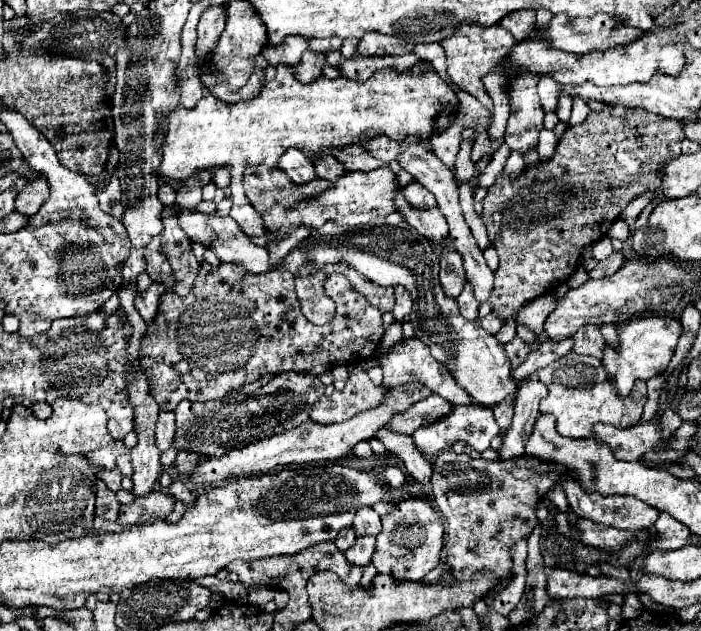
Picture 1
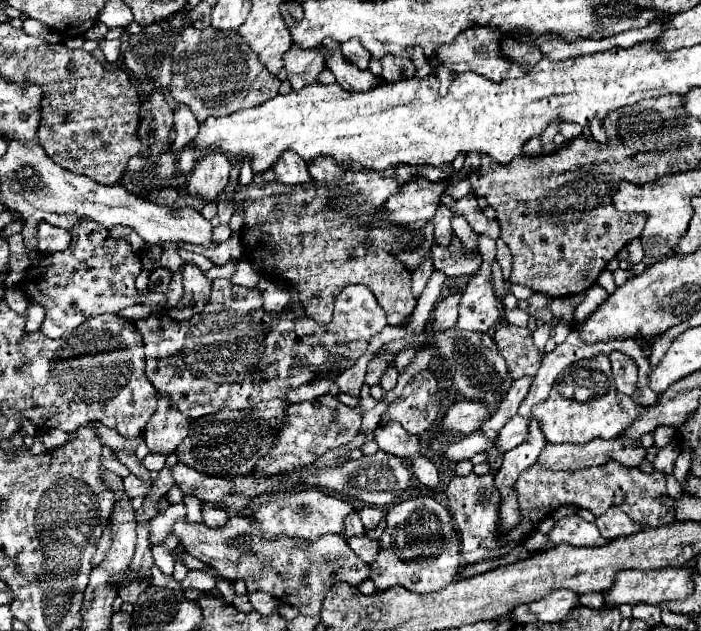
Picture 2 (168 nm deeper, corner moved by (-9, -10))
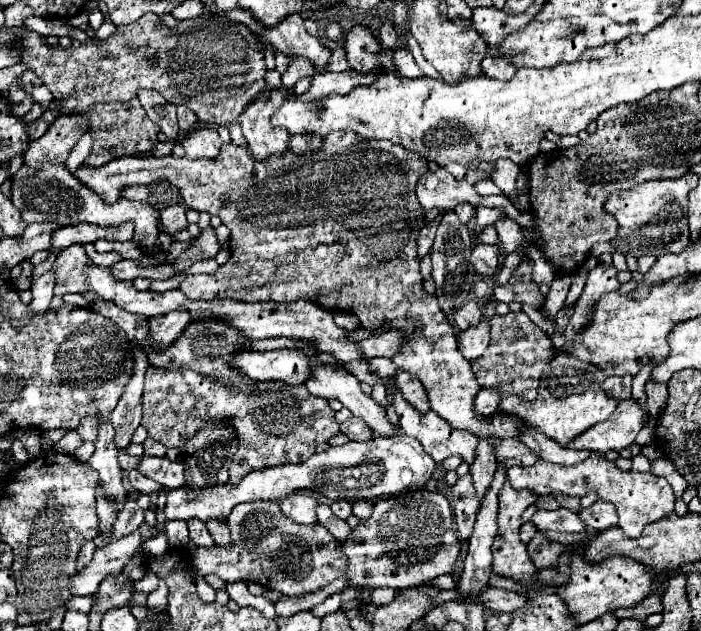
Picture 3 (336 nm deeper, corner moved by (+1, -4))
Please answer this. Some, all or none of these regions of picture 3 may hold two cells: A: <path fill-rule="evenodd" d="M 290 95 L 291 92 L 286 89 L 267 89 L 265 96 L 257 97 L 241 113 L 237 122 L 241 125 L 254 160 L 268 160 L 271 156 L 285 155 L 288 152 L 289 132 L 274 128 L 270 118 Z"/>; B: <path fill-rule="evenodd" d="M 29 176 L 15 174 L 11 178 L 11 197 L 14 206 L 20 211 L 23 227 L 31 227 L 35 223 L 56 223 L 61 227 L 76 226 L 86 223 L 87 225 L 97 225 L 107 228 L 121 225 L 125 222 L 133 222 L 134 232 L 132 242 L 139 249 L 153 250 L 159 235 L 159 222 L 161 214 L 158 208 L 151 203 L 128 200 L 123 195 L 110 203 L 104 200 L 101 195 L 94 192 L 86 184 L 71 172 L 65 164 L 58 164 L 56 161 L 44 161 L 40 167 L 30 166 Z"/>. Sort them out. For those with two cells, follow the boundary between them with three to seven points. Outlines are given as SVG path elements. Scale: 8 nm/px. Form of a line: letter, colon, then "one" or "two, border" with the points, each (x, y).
A: one
B: one

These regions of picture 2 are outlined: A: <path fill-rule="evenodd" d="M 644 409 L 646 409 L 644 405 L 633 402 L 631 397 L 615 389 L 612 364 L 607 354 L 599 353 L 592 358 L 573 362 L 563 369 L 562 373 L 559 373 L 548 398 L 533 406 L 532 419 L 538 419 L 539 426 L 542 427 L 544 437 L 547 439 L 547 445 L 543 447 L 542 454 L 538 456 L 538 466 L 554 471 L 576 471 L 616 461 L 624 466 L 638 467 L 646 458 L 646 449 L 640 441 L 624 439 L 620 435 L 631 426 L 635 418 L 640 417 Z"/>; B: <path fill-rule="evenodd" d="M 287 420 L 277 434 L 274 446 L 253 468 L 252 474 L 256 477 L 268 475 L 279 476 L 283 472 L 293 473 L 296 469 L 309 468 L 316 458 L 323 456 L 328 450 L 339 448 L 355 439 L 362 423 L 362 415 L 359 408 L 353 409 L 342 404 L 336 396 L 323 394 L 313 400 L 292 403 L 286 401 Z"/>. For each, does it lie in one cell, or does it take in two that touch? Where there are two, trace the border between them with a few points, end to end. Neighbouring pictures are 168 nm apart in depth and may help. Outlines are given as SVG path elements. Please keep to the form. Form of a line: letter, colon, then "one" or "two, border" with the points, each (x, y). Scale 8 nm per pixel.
A: two, border (619, 437), (606, 439), (596, 437), (579, 444), (547, 442)
B: one

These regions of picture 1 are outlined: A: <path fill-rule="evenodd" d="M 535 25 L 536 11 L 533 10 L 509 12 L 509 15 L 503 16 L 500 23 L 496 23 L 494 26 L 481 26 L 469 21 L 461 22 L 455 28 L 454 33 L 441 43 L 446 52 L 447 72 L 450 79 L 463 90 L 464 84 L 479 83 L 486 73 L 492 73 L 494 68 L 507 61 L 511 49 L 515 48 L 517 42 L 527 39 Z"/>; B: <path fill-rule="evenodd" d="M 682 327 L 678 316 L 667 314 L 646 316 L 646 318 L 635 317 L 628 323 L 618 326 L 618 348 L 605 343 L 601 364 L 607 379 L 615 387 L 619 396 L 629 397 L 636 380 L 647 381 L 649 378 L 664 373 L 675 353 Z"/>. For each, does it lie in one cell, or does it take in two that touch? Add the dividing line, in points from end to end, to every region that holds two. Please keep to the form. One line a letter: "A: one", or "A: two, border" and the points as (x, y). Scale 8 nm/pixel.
A: two, border (499, 25), (503, 26), (517, 41)
B: one

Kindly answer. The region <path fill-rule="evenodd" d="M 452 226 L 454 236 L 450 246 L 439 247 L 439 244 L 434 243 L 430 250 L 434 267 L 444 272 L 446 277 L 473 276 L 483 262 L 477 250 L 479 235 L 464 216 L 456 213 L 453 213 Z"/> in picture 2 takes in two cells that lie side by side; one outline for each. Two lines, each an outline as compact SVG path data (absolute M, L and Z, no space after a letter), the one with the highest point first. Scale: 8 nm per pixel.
M453 213L452 226L454 228L454 235L460 238L461 243L470 251L478 249L479 235L473 231L472 226L464 216Z
M457 235L453 236L448 247L439 247L439 244L434 243L430 253L435 269L444 272L446 277L473 276L483 262L479 251L465 248Z

